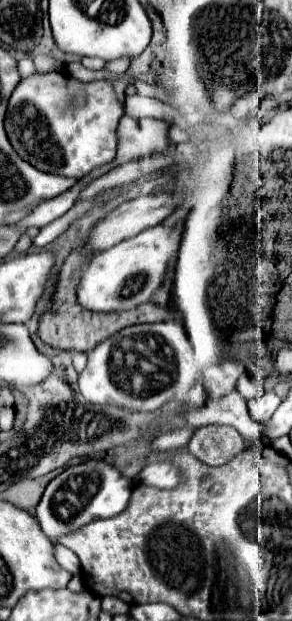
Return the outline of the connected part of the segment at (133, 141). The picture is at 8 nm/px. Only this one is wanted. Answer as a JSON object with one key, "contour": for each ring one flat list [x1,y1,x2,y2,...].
{"contour":[[124,115,118,125,118,151,112,161,112,169,128,161,138,161,164,153,172,141,168,139,168,127,158,119,132,119]]}

